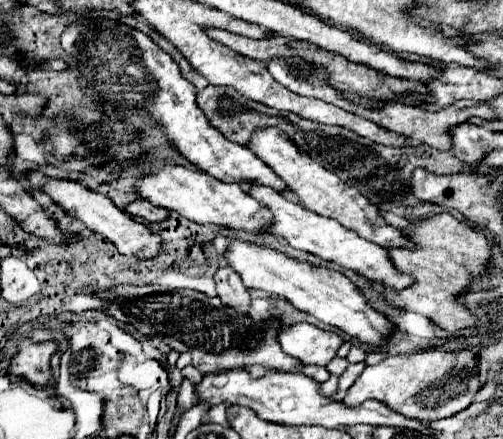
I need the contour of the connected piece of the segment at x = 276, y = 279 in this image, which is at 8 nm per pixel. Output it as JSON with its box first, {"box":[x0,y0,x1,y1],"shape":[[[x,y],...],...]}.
{"box":[223,238,391,346],"shape":[[[239,238],[229,240],[229,246],[227,246],[223,258],[241,276],[241,280],[245,282],[247,288],[263,290],[267,294],[287,298],[297,310],[303,310],[303,312],[315,316],[317,320],[347,332],[349,336],[357,338],[359,342],[365,342],[369,346],[379,346],[391,330],[391,322],[381,312],[371,308],[369,300],[365,296],[361,296],[357,286],[337,270],[331,270],[325,266],[315,266],[305,260],[289,258],[287,254],[283,254],[275,248],[245,242]]]}

